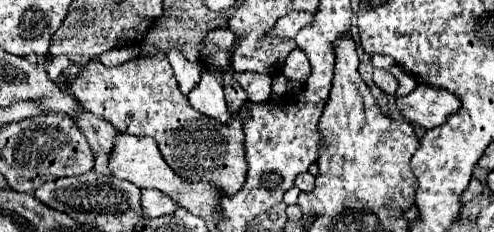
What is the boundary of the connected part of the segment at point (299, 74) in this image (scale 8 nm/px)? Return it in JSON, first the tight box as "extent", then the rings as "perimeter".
{"extent":[282,48,310,82],"perimeter":[[[300,48],[290,52],[290,56],[286,58],[286,64],[282,68],[282,74],[294,82],[306,82],[308,74],[310,74],[310,64],[308,64],[306,54]]]}

